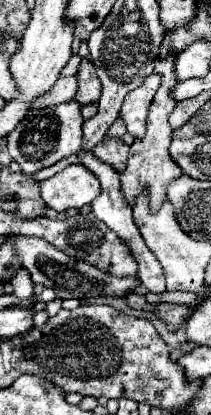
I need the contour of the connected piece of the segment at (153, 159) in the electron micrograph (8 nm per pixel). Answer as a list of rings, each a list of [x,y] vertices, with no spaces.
[[[172,55],[164,61],[156,61],[154,65],[154,71],[160,73],[162,77],[162,85],[160,89],[156,91],[156,97],[150,105],[150,113],[148,113],[148,125],[146,125],[146,135],[138,141],[134,141],[130,145],[130,155],[128,155],[128,165],[124,169],[124,173],[120,175],[120,181],[122,181],[122,189],[124,189],[124,197],[128,197],[128,203],[132,205],[132,201],[136,199],[136,195],[140,193],[140,189],[146,189],[150,193],[150,205],[152,205],[152,211],[156,211],[162,203],[162,199],[166,197],[166,187],[172,179],[180,177],[182,169],[172,161],[170,153],[168,153],[168,147],[170,147],[170,139],[172,139],[172,127],[168,123],[168,115],[172,113],[174,109],[174,101],[168,97],[168,89],[172,89],[172,85],[176,85],[176,77],[172,77]]]

